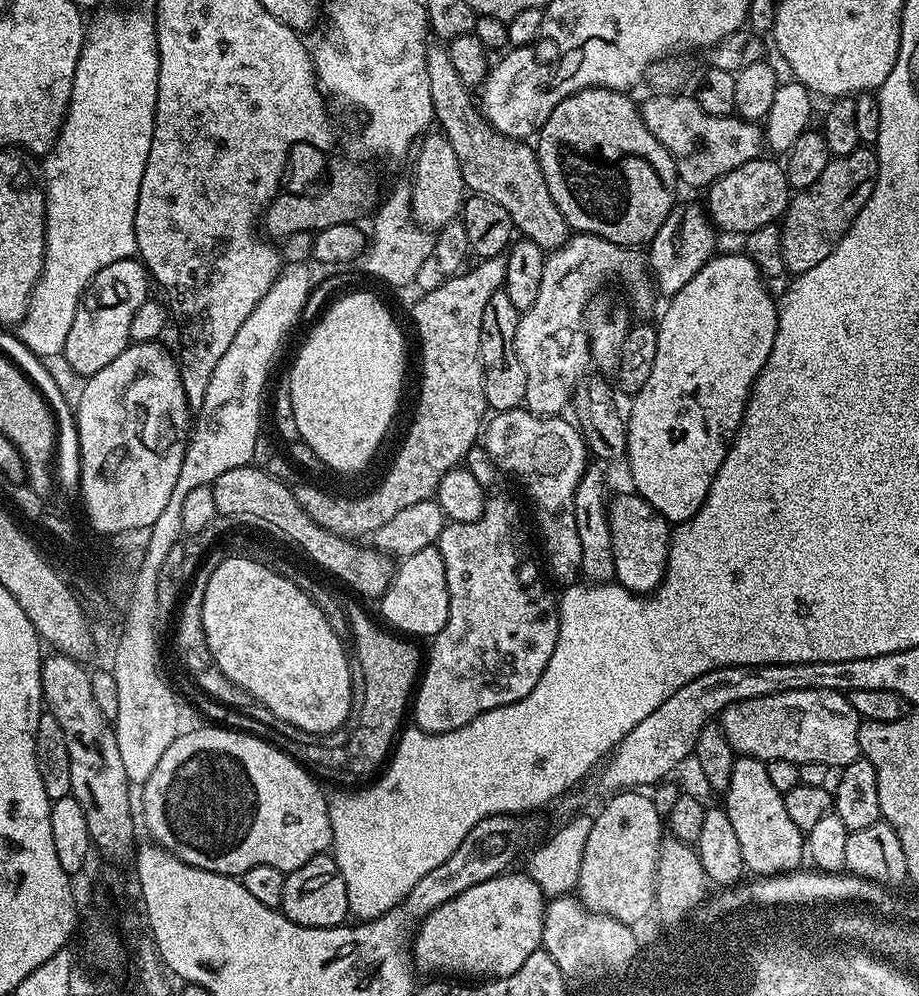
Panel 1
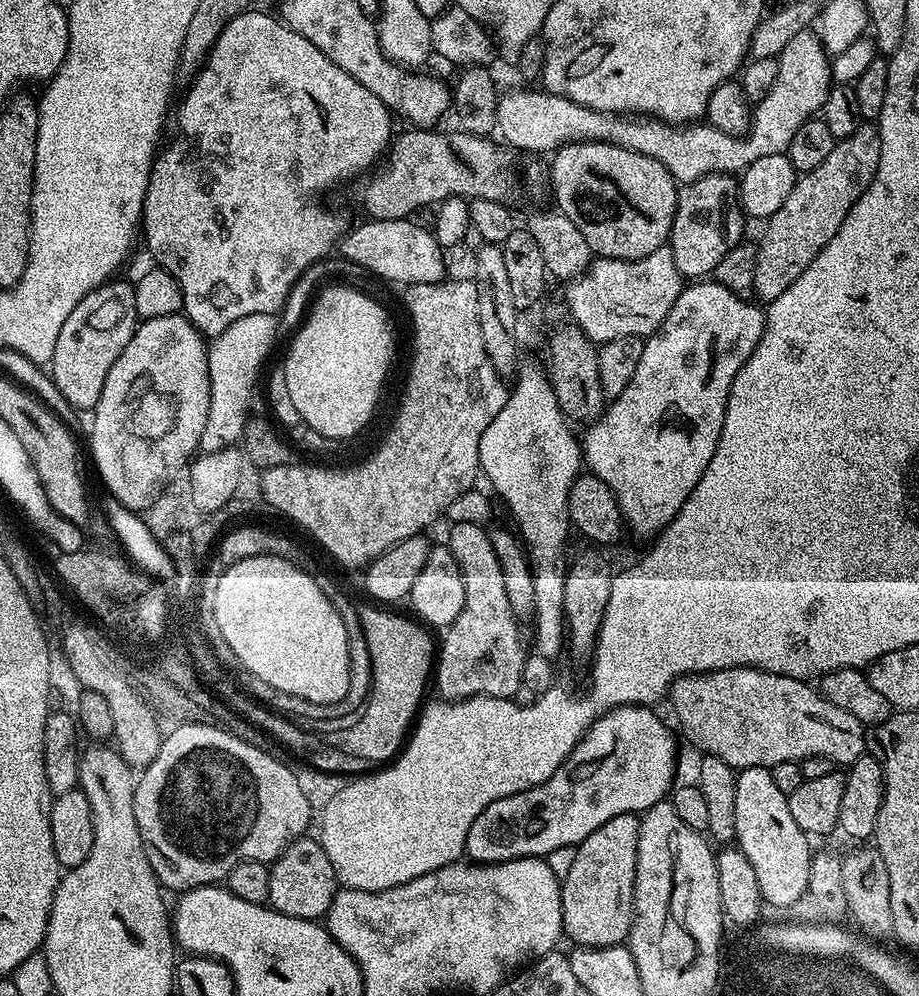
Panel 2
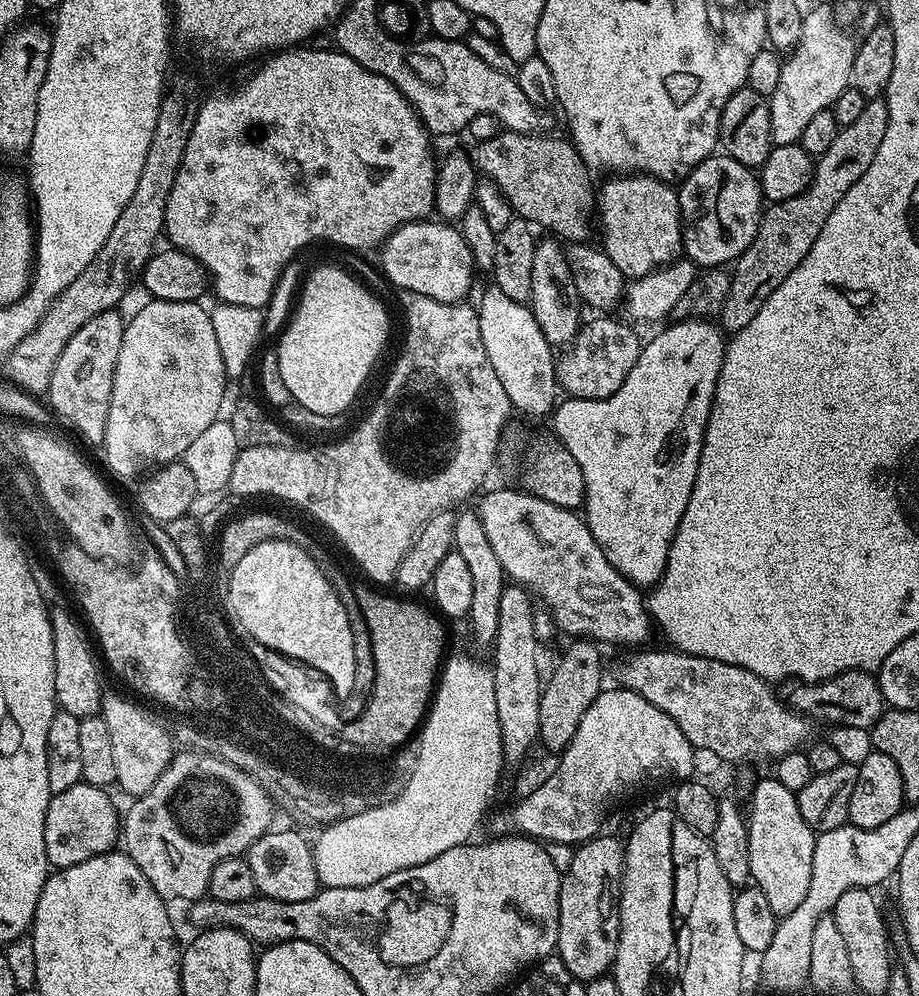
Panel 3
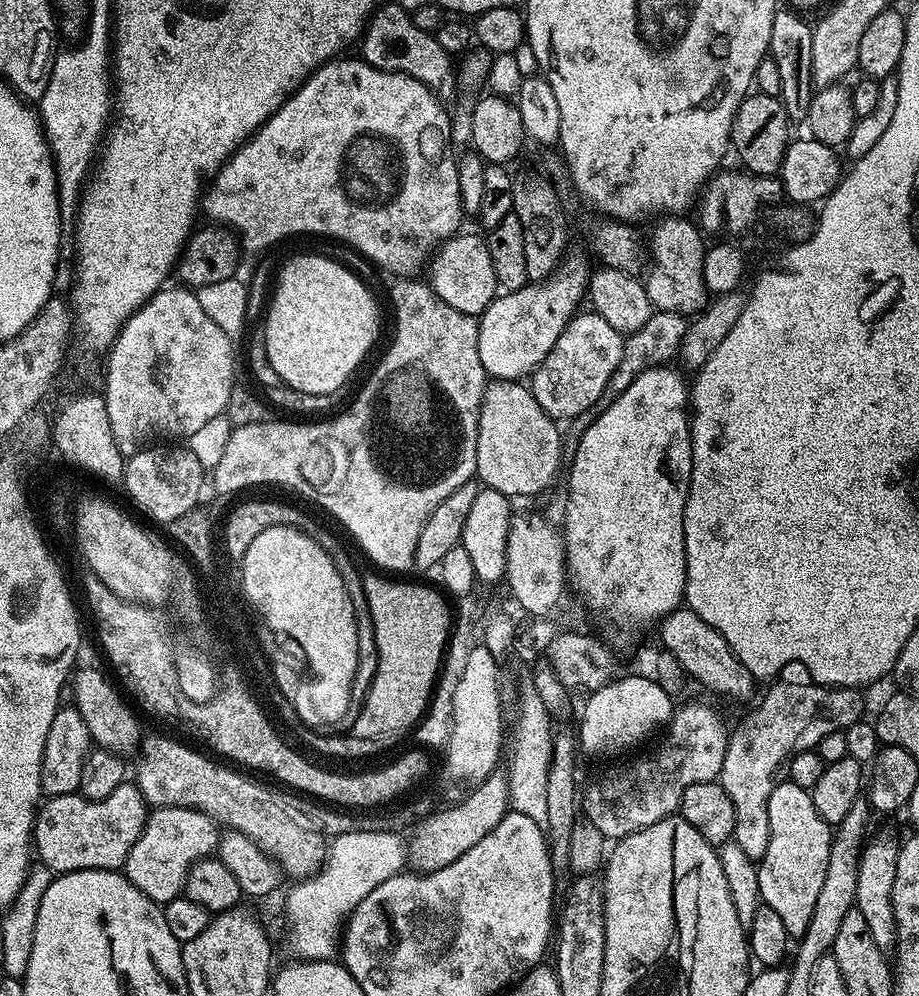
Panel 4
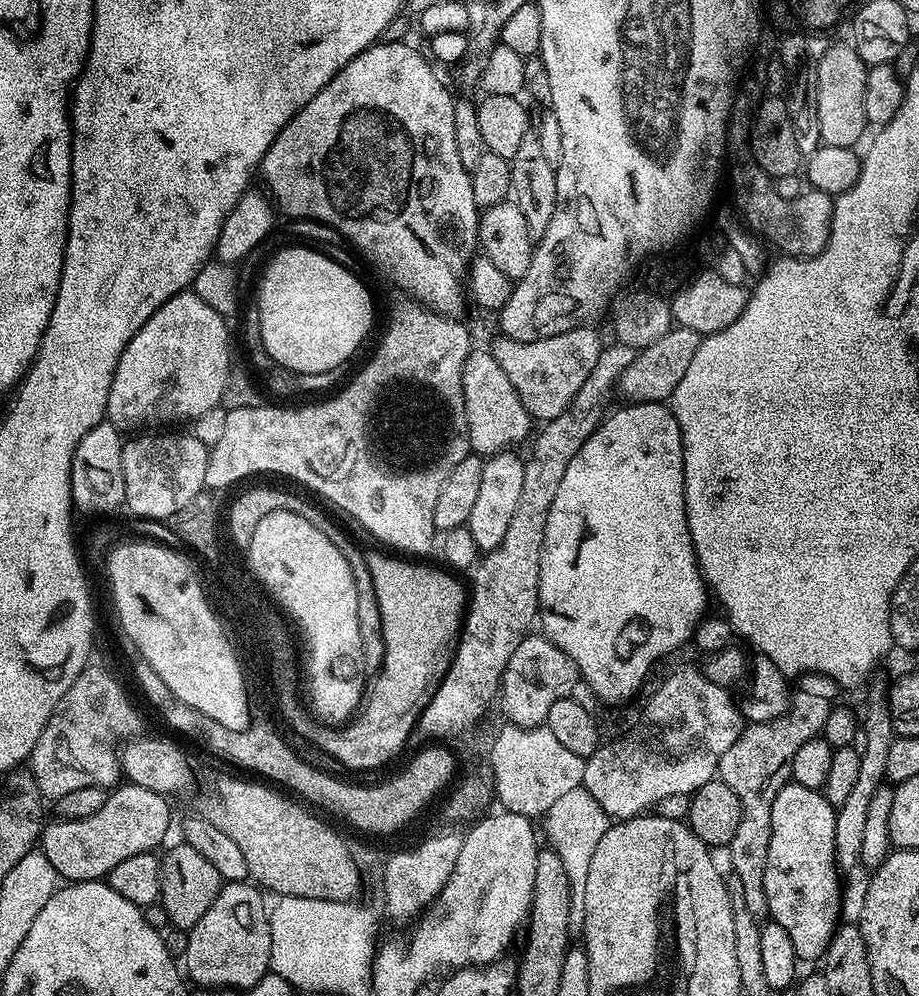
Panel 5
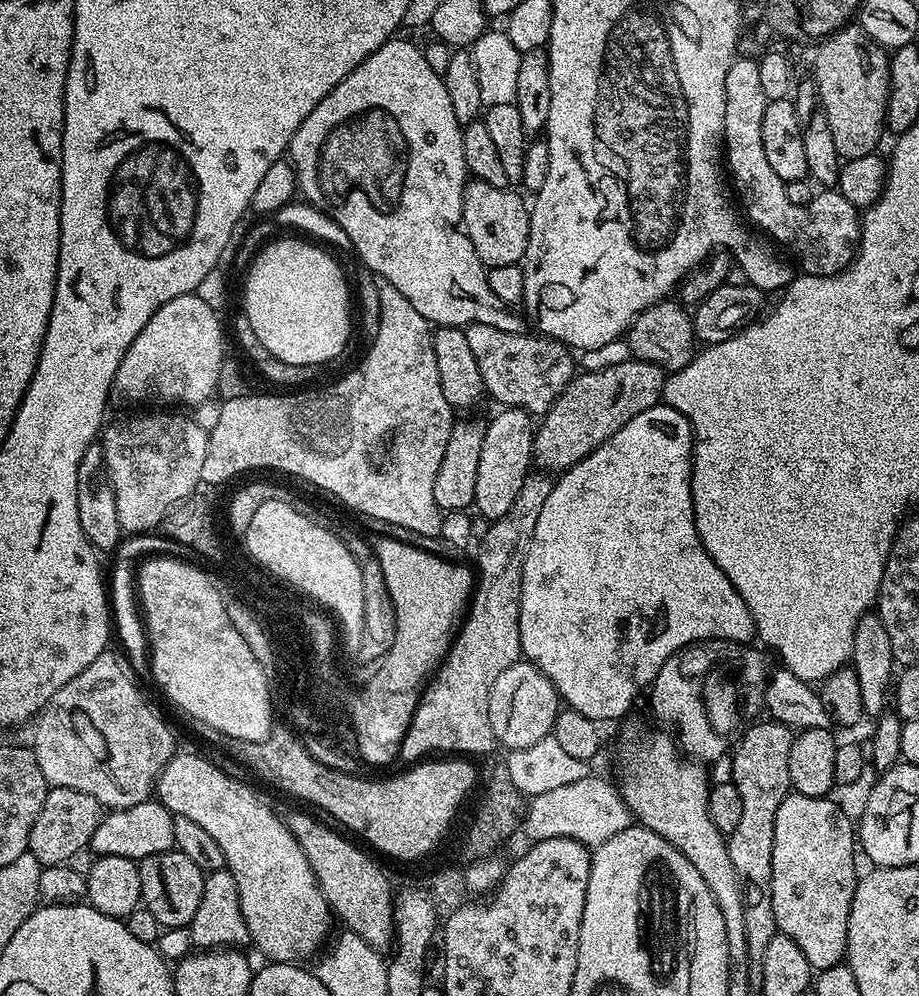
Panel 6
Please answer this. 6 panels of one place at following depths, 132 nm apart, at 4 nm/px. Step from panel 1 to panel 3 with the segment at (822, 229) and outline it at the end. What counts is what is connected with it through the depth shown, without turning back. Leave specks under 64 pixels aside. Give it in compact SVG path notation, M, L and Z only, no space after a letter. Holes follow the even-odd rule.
M869 99L862 106L860 117L856 121L850 122L850 126L840 128L834 142L830 142L830 150L826 150L826 154L822 154L815 161L812 182L807 190L794 198L775 201L763 213L757 228L757 236L750 242L748 248L735 259L734 267L731 269L730 294L726 294L726 302L720 307L718 313L719 327L725 333L735 334L738 330L742 330L742 326L748 325L754 318L754 314L758 314L758 310L762 310L762 302L766 302L766 298L770 298L770 294L774 290L778 290L778 286L782 286L782 282L786 282L786 278L799 266L802 258L806 258L806 254L810 254L810 246L814 246L814 238L818 238L818 234L822 234L822 226L826 226L826 218L830 218L830 210L834 210L834 206L838 202L842 202L842 194L846 194L846 190L850 190L850 186L854 186L854 182L858 182L858 178L862 178L862 174L866 174L866 170L870 170L870 162L874 162L874 154L878 154L878 146L882 146L882 138L886 134L889 118L890 110L887 99Z

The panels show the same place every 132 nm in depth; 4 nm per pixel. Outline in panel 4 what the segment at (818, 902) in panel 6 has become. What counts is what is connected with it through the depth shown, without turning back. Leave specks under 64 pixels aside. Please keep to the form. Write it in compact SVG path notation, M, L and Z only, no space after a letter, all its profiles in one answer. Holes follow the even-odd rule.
M791 782L777 784L770 794L770 846L766 854L758 861L758 890L763 904L770 906L778 914L778 919L786 926L789 937L799 938L806 934L810 918L814 918L814 902L822 890L822 881L826 879L826 862L830 862L833 825L827 824L814 810L811 791Z

